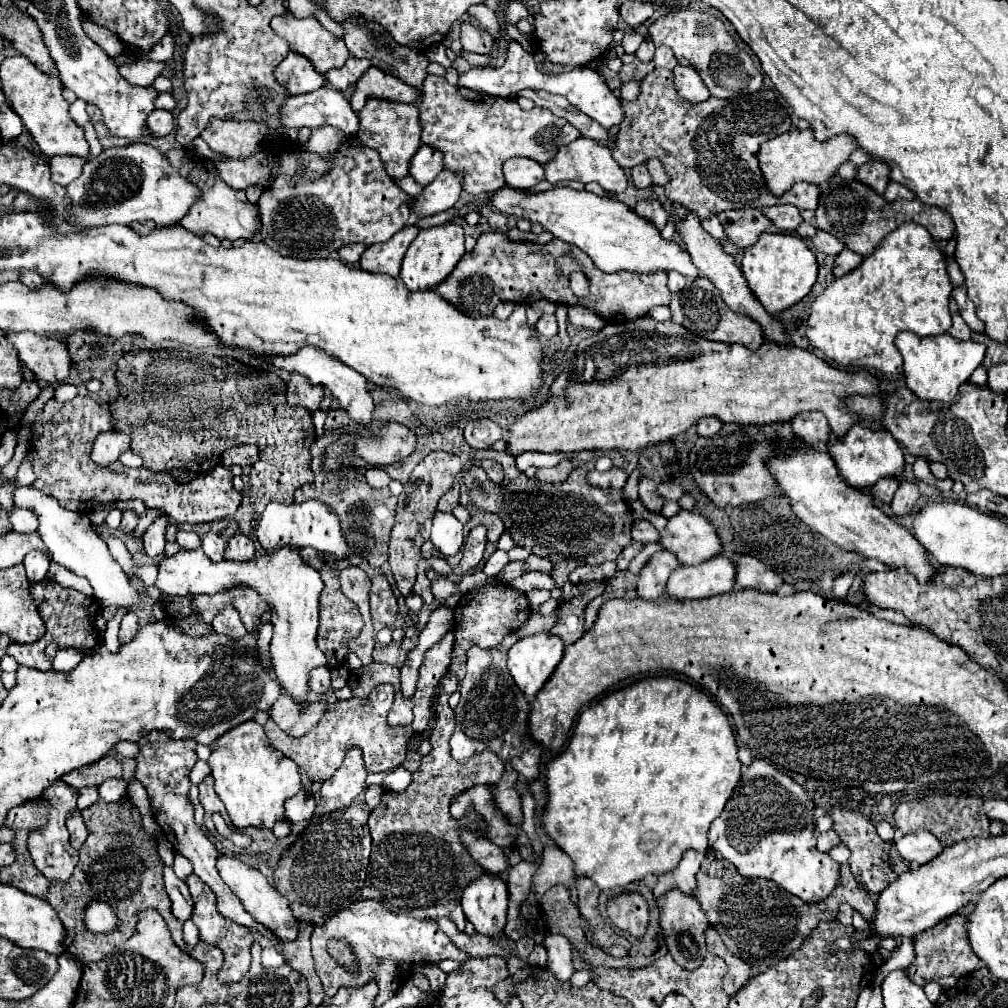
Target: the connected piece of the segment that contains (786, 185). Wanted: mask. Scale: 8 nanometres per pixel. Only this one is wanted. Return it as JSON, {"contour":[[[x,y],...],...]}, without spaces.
{"contour":[[[790,130],[782,136],[776,136],[772,140],[766,140],[758,150],[758,164],[766,182],[766,188],[774,196],[782,196],[788,192],[796,182],[810,182],[810,184],[822,184],[832,178],[832,174],[838,170],[840,164],[848,160],[848,156],[858,146],[850,136],[840,134],[830,140],[818,142],[812,134],[812,130]]]}

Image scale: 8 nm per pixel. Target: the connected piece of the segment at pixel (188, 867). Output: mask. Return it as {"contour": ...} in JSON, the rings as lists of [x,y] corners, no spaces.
{"contour":[[[176,854],[172,868],[174,868],[174,872],[176,872],[176,876],[178,876],[180,880],[186,880],[186,878],[192,874],[192,864],[190,864],[190,860],[188,860],[186,856],[182,856],[182,854]]]}

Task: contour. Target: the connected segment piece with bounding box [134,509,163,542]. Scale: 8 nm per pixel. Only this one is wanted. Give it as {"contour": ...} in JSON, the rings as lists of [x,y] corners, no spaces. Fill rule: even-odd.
{"contour":[[[146,509],[139,516],[137,526],[134,529],[134,535],[136,536],[136,538],[142,542],[142,536],[144,535],[144,532],[146,531],[147,527],[162,514],[162,511],[157,509]]]}

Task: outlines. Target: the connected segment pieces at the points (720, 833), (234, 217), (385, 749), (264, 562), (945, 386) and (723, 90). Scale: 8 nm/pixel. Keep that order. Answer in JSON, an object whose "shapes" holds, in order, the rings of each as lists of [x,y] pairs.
{"shapes":[[[[754,760],[742,770],[732,798],[710,826],[710,848],[730,860],[740,876],[774,880],[808,904],[824,900],[838,884],[840,864],[816,850],[812,808],[812,798],[790,776],[764,760]]],[[[178,148],[178,150],[168,150],[166,152],[166,158],[170,160],[170,164],[184,176],[188,178],[190,182],[194,182],[200,190],[202,190],[202,198],[190,208],[188,216],[184,216],[184,220],[180,222],[184,228],[188,228],[190,232],[194,234],[204,234],[204,232],[210,232],[214,234],[218,240],[222,238],[228,238],[228,240],[250,240],[254,238],[258,232],[260,232],[260,214],[258,214],[258,208],[256,204],[248,202],[246,198],[246,192],[244,190],[234,190],[230,188],[216,172],[214,172],[214,166],[198,156],[192,148]]],[[[380,684],[378,688],[374,688],[370,698],[354,696],[350,700],[344,700],[344,702],[338,700],[338,702],[330,704],[326,716],[320,720],[320,724],[300,738],[294,738],[294,736],[288,736],[286,732],[282,732],[278,728],[278,724],[274,724],[272,718],[268,718],[268,722],[264,724],[264,732],[270,738],[274,748],[278,748],[282,754],[292,758],[300,766],[304,790],[308,794],[314,794],[324,784],[324,780],[328,780],[340,768],[344,754],[354,746],[362,748],[368,772],[384,772],[384,770],[390,770],[404,762],[406,752],[408,752],[406,740],[412,736],[412,728],[410,726],[408,728],[388,726],[386,714],[392,708],[392,700],[394,700],[394,690],[388,684],[384,684],[384,686]]],[[[282,544],[282,548],[276,548],[274,552],[266,552],[262,550],[260,554],[256,554],[252,560],[248,562],[230,562],[230,560],[222,560],[222,562],[210,562],[210,558],[198,548],[198,550],[180,550],[170,558],[162,558],[158,562],[158,580],[156,586],[162,590],[162,594],[166,596],[196,596],[196,594],[216,594],[216,592],[224,592],[228,588],[236,588],[236,586],[250,586],[254,588],[262,600],[270,606],[270,614],[272,614],[272,626],[274,626],[274,636],[270,642],[270,658],[272,658],[272,666],[274,672],[278,676],[280,686],[294,696],[294,700],[298,702],[306,702],[306,694],[308,694],[308,672],[314,666],[328,666],[328,658],[326,654],[316,646],[316,630],[318,630],[318,598],[322,592],[322,580],[316,568],[308,566],[302,556],[300,556],[300,548],[294,544]]],[[[902,332],[896,336],[896,346],[904,358],[904,382],[916,392],[918,398],[928,402],[952,402],[958,394],[960,384],[964,384],[972,372],[982,364],[986,346],[972,340],[958,340],[950,334],[938,336],[914,336],[910,332]]],[[[698,10],[670,12],[650,26],[650,36],[656,44],[672,48],[678,64],[692,66],[714,98],[736,98],[740,94],[752,94],[762,88],[762,72],[758,70],[752,54],[738,46],[726,24],[714,14]]]]}

